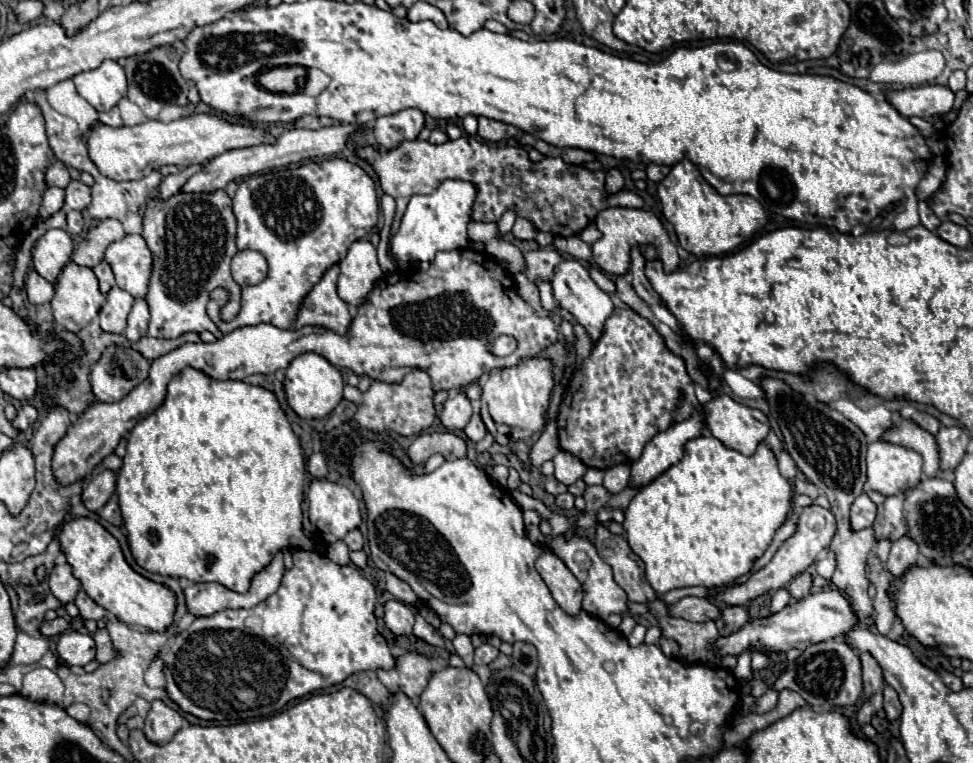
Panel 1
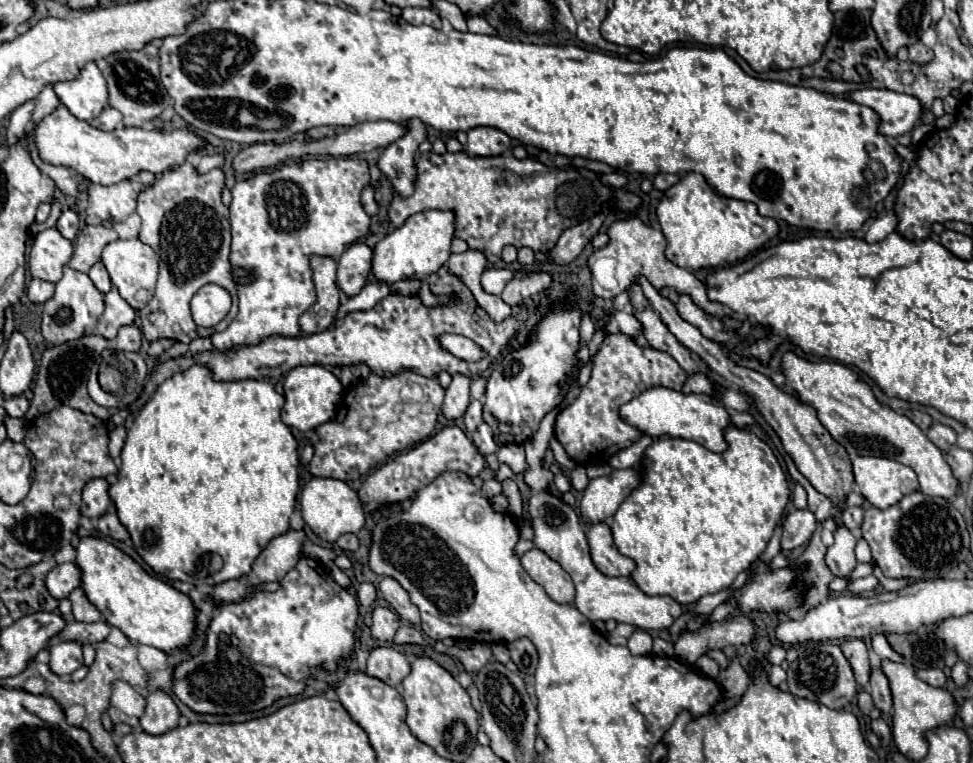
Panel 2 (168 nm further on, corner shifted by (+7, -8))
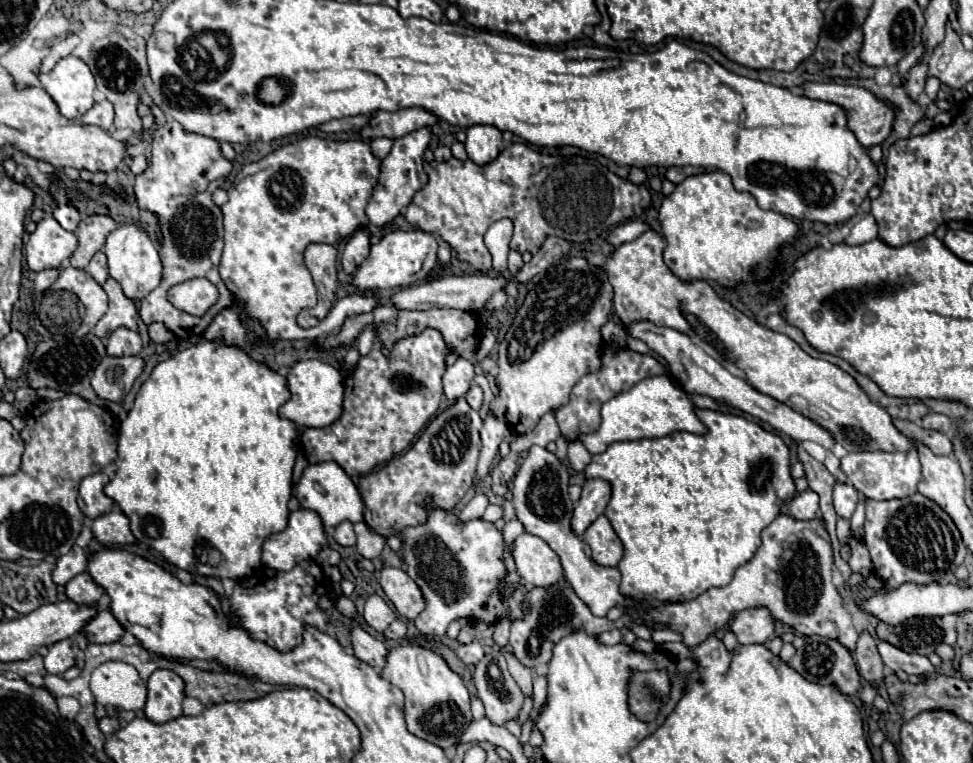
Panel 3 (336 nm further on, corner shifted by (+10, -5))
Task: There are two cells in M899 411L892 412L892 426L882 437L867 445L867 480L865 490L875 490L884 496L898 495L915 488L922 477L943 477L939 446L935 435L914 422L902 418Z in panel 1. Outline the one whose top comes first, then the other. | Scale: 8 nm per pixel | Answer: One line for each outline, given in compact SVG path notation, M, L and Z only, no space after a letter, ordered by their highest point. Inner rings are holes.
M899 411L892 412L892 426L882 434L879 440L902 445L904 448L917 452L922 458L922 469L925 477L945 476L941 469L939 446L936 443L935 435L919 426L914 420L906 420L900 415Z
M882 440L868 443L866 462L865 490L875 490L886 497L915 488L924 476L917 452Z

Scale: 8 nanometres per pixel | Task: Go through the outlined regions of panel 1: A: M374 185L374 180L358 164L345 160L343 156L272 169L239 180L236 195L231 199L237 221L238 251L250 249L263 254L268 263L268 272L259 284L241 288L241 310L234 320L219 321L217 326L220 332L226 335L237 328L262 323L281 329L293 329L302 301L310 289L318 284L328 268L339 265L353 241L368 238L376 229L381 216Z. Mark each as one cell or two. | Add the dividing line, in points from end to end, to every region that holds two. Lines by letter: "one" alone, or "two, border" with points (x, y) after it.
A: one

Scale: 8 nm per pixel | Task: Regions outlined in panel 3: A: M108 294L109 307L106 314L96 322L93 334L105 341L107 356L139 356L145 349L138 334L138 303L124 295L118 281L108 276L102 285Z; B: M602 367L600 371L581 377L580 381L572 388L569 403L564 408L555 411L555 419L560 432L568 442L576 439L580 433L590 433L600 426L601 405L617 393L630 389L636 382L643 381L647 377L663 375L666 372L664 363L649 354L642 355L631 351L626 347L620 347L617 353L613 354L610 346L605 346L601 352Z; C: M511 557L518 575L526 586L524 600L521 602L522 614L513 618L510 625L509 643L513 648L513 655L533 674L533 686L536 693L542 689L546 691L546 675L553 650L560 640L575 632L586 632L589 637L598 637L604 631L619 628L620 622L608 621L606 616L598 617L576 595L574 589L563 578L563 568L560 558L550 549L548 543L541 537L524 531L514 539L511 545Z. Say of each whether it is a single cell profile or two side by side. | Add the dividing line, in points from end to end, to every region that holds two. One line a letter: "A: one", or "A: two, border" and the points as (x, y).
A: two, border (136, 331), (126, 327), (119, 327), (109, 335), (106, 341)
B: one
C: two, border (562, 578), (544, 587), (532, 586), (526, 588)

